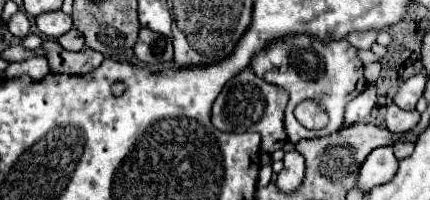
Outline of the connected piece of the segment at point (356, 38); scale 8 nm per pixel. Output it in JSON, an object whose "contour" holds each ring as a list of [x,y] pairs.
{"contour":[[[366,31],[366,33],[350,33],[348,41],[356,47],[356,49],[370,49],[372,43],[376,41],[376,31]]]}

